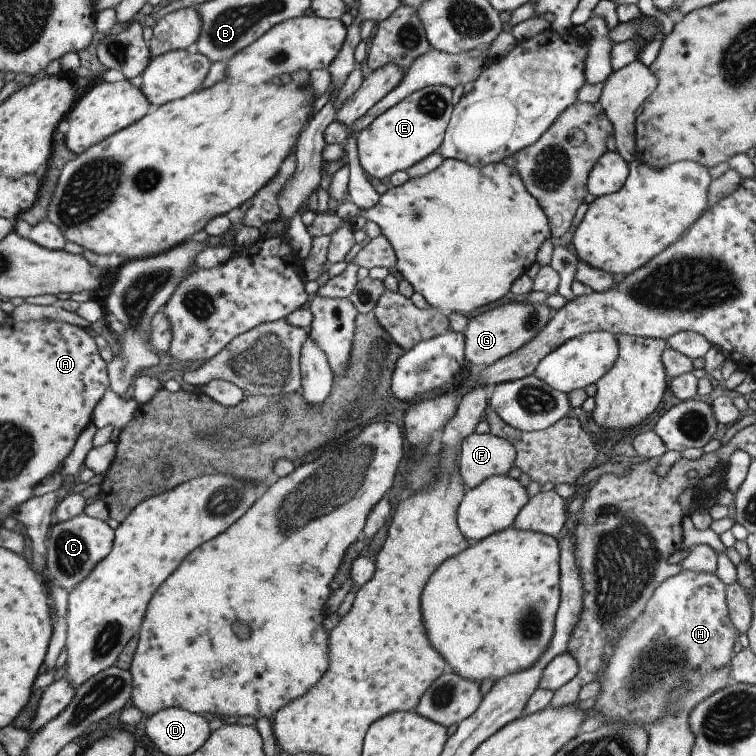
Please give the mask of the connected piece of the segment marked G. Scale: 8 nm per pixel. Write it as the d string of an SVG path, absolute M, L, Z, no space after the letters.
M511 302L495 306L487 312L468 321L462 336L464 339L464 360L475 366L490 366L493 362L509 355L531 341L552 318L544 303L527 305L525 302Z

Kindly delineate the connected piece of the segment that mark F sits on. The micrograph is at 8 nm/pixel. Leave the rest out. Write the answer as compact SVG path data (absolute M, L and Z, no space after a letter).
M471 434L459 448L459 476L464 490L475 488L485 478L506 475L513 466L515 450L509 442L488 434Z

